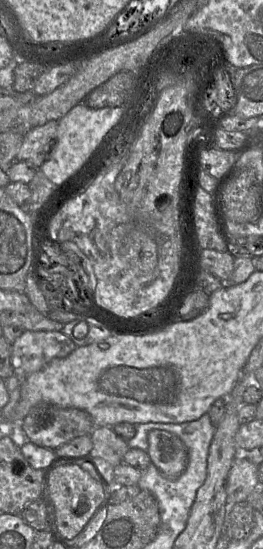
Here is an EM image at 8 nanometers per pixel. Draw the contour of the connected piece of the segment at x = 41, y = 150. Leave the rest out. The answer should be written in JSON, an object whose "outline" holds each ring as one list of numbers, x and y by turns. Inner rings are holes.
{"outline":[[51,120,27,132,17,153,16,160,31,161,41,167,56,140,58,120]]}

